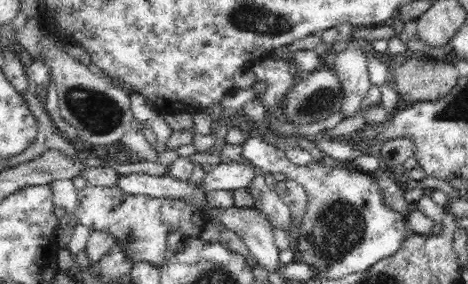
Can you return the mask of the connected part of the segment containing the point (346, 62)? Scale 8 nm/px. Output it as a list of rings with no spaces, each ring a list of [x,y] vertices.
[[[361,38],[350,42],[346,49],[337,54],[334,71],[343,91],[340,110],[343,119],[363,114],[362,101],[371,87],[366,52],[372,49],[370,42]]]

